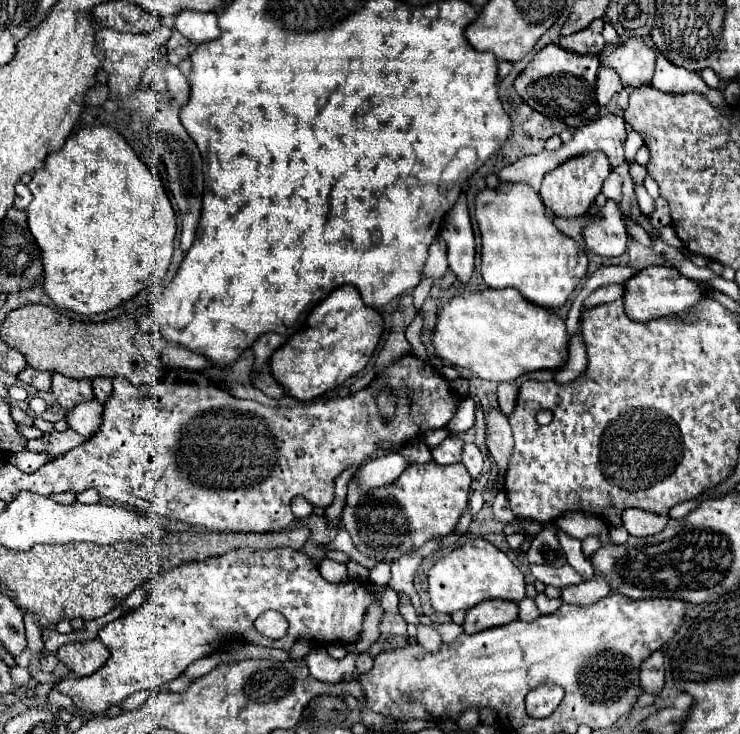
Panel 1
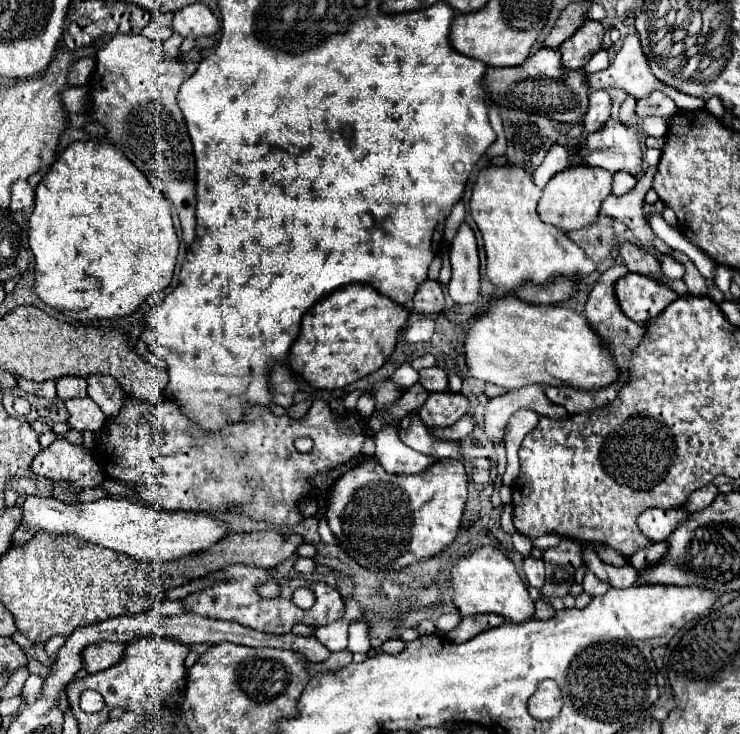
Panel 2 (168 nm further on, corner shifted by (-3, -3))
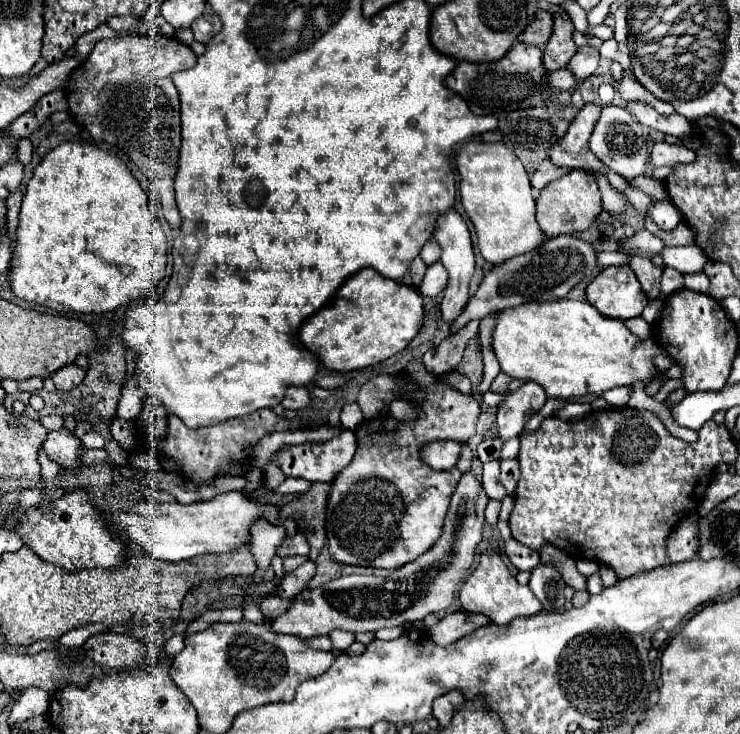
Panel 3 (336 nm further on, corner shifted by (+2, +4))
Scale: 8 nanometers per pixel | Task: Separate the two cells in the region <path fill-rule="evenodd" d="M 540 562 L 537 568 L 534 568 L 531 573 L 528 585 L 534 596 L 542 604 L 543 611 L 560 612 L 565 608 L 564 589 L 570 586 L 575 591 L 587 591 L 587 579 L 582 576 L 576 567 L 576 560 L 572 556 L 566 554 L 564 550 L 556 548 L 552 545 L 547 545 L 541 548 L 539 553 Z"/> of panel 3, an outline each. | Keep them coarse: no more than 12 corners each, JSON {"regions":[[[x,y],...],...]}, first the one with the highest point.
{"regions":[[[552,545],[542,547],[539,565],[557,568],[567,586],[587,591],[576,560]],[[534,568],[527,586],[543,611],[560,612],[567,601],[561,572]]]}

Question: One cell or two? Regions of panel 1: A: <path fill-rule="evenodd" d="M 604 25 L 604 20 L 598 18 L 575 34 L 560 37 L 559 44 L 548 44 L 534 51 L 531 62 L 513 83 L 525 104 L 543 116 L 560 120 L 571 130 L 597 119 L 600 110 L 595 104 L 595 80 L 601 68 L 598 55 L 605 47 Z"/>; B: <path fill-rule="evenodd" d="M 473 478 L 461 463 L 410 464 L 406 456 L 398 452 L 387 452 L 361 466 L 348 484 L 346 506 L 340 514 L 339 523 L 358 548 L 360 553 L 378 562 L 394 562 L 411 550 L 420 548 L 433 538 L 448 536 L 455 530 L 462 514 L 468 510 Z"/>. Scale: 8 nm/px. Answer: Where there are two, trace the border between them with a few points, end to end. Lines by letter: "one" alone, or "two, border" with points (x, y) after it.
A: two, border (558, 45), (578, 54), (597, 55)
B: two, border (410, 464), (390, 483), (371, 488), (367, 491), (362, 490), (353, 478)

